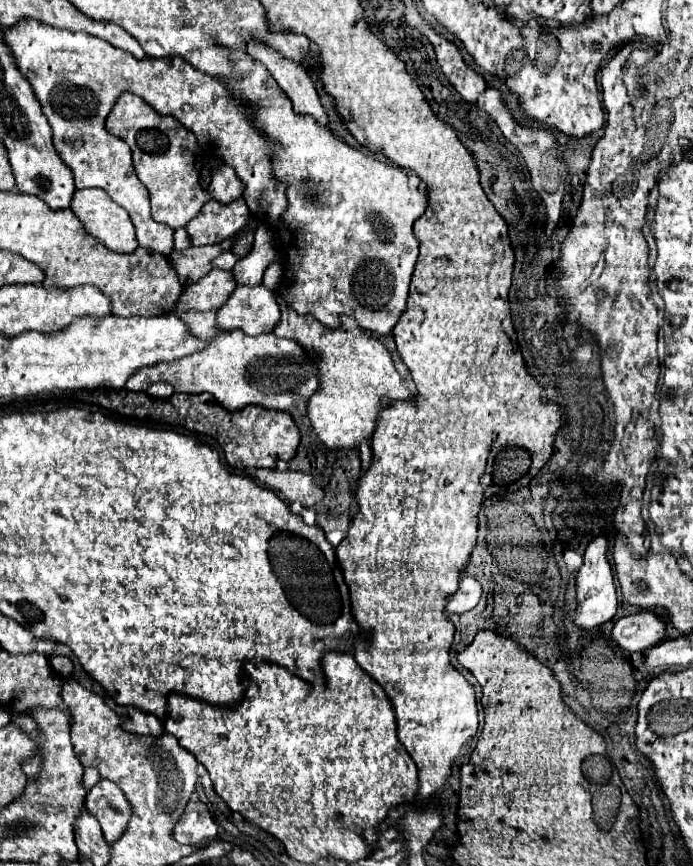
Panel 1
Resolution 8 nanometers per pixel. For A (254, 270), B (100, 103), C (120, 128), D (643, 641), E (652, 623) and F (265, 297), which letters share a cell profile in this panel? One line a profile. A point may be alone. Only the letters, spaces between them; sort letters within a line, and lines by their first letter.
A
B
C
D E
F

